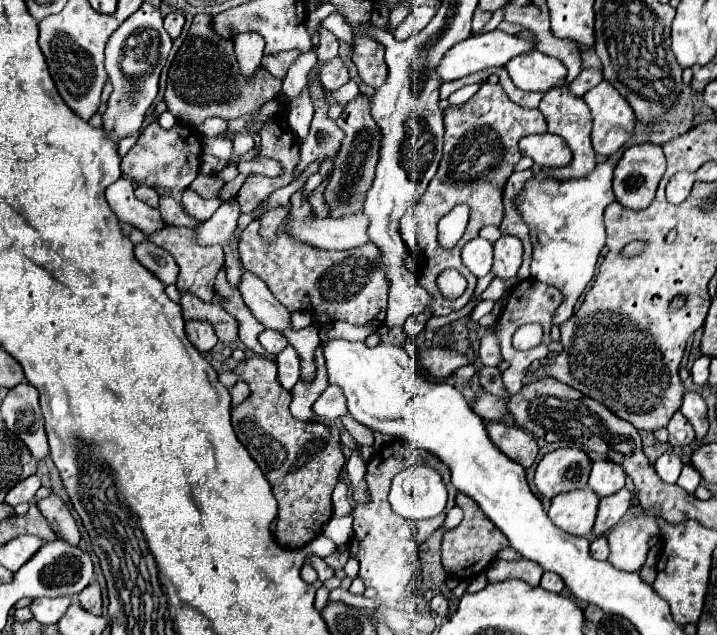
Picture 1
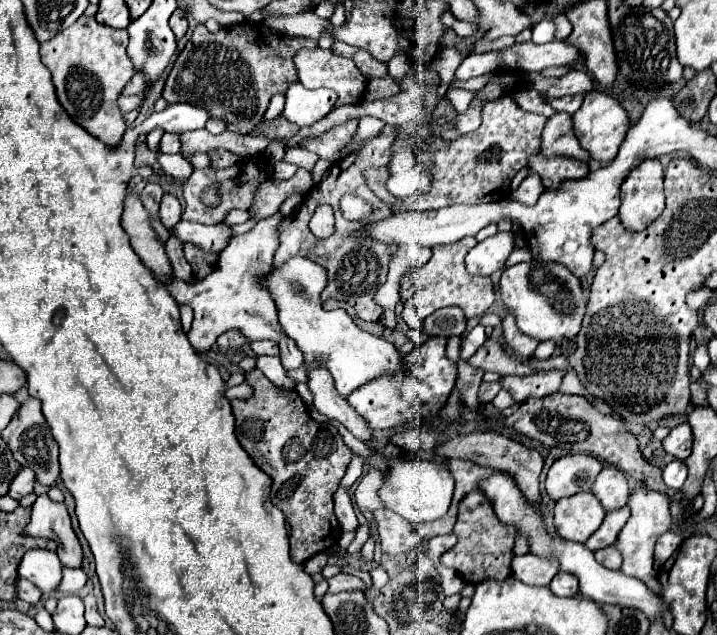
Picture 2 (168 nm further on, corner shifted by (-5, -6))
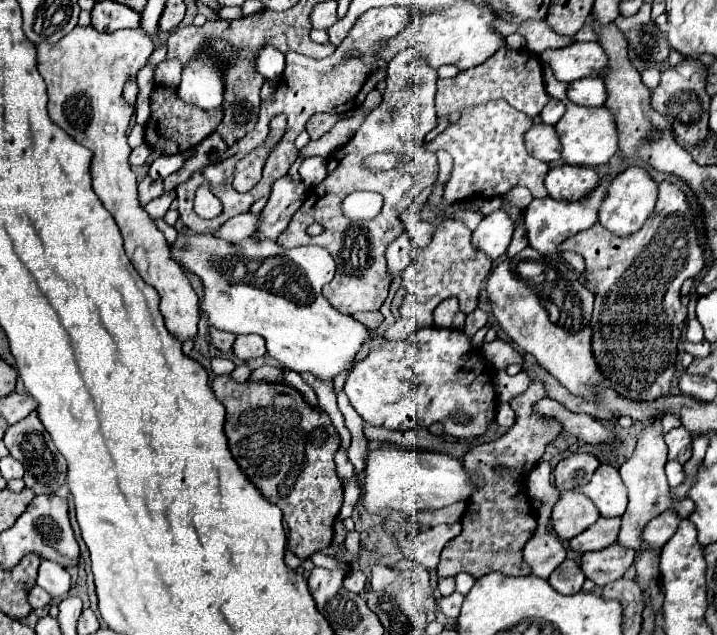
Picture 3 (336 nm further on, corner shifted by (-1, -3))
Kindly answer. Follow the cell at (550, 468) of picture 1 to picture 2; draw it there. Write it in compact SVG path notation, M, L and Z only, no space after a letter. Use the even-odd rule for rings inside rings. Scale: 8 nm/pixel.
M569 454L549 468L545 488L553 500L573 496L577 492L589 492L603 464L589 454Z

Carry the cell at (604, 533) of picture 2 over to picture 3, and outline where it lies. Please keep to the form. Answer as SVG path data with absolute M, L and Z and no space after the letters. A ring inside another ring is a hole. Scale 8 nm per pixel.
M599 517L585 533L575 535L569 541L569 547L573 551L577 551L577 553L601 551L601 549L605 549L605 547L615 543L617 533L619 533L619 523L621 523L619 517L611 517L611 519Z

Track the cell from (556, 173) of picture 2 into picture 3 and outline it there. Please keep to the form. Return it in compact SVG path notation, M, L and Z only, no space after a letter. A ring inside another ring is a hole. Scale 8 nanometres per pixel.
M561 165L549 169L545 187L553 199L561 201L581 201L599 185L599 175L591 167Z

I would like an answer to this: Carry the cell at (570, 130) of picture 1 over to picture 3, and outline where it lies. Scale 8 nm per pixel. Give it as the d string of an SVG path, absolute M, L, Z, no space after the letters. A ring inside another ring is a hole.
M533 125L525 133L525 147L539 161L551 163L561 159L561 143L557 139L557 133L553 131L553 125Z

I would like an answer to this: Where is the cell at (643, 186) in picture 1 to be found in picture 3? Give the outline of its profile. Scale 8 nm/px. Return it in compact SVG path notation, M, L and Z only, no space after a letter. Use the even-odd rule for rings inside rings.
M629 167L611 181L611 185L607 189L607 195L605 195L605 199L601 203L601 209L599 209L599 223L607 231L611 231L619 237L625 237L625 235L635 233L643 227L647 215L655 207L655 201L657 201L657 183L649 177L649 173L645 169Z

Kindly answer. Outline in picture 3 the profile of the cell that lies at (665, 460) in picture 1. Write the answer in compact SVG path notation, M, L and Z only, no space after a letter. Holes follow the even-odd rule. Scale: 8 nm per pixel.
M667 461L667 479L669 479L669 485L671 487L679 487L683 481L685 481L685 471L683 471L683 465L677 463L677 461Z

